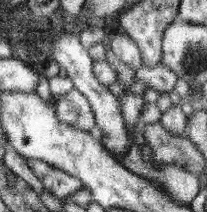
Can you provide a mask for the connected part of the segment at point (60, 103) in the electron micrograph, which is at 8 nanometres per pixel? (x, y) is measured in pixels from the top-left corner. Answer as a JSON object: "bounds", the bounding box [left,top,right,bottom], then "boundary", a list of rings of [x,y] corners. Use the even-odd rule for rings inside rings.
{"bounds":[52,87,96,130],"boundary":[[[74,87],[69,93],[54,98],[52,102],[55,115],[63,123],[77,126],[82,130],[95,130],[96,121],[89,100],[77,88]]]}

